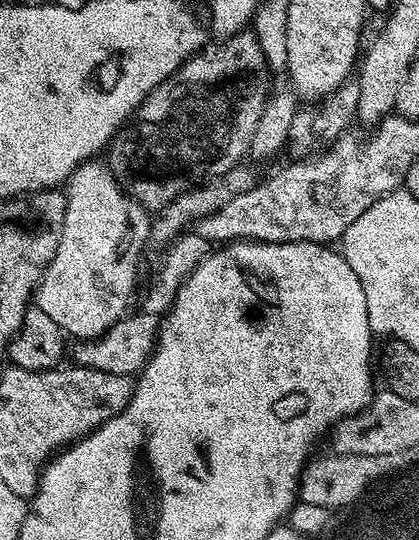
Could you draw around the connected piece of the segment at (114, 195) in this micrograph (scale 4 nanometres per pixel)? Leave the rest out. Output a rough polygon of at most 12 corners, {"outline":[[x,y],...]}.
{"outline":[[102,160],[65,187],[36,304],[99,338],[150,240],[151,211]]}

